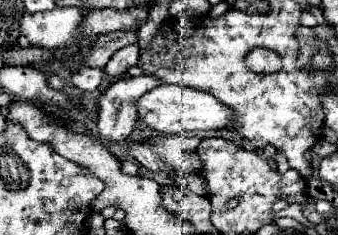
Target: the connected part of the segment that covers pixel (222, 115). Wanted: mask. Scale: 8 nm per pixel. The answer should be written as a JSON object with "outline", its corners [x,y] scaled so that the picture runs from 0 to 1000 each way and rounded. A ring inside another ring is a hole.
{"outline":[[[485,357],[408,426],[408,494],[456,553],[485,570],[538,570],[538,562],[586,562],[586,553],[663,553],[692,536],[692,468],[669,460],[645,434],[621,391],[598,391],[580,374],[538,374],[527,357]]]}

